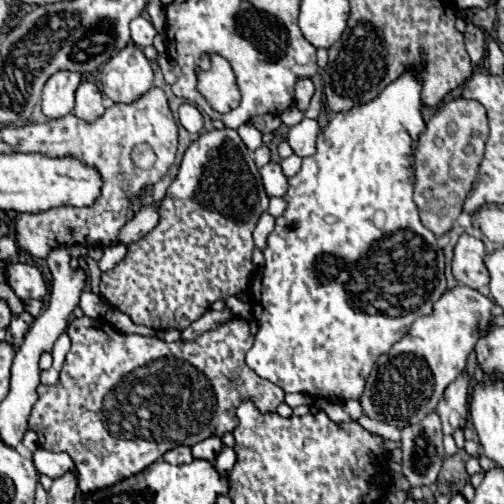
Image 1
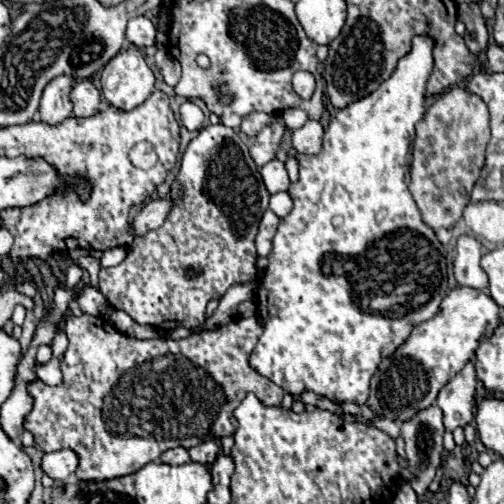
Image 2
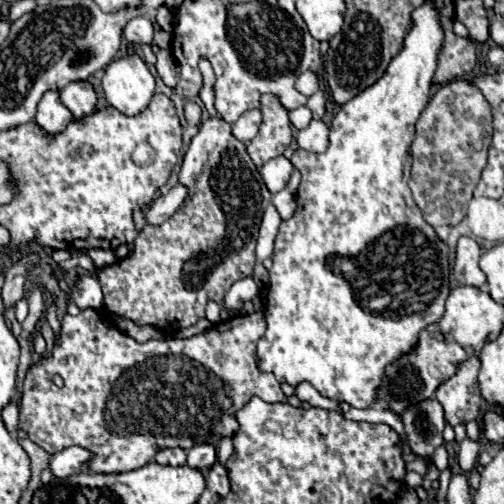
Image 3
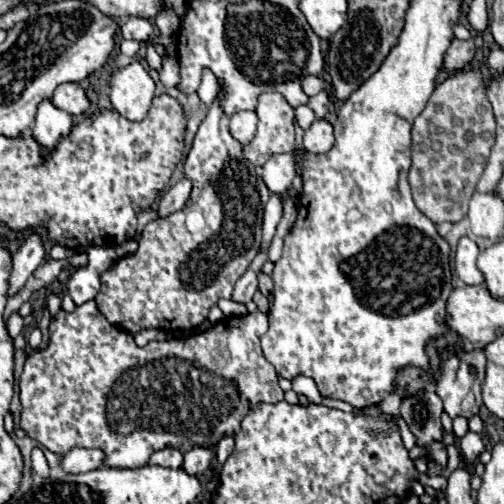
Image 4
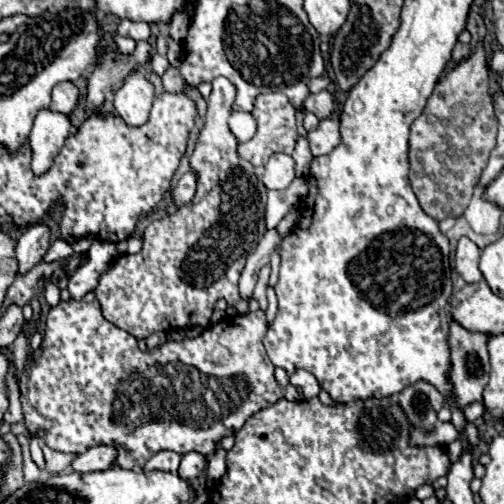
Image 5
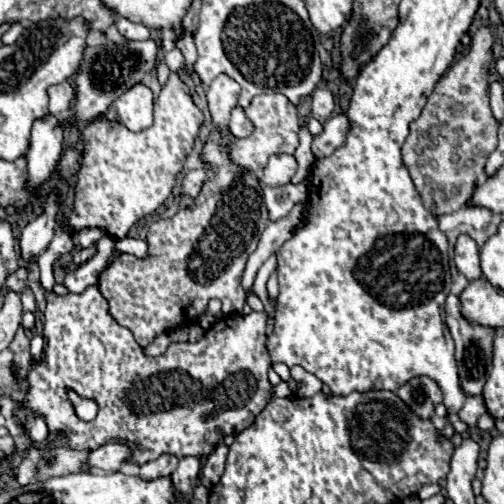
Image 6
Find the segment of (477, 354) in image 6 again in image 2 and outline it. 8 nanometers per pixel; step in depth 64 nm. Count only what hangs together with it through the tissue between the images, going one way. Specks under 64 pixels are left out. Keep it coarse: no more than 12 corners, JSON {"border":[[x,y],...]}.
{"border":[[470,360],[438,394],[446,430],[476,412],[476,368]]}

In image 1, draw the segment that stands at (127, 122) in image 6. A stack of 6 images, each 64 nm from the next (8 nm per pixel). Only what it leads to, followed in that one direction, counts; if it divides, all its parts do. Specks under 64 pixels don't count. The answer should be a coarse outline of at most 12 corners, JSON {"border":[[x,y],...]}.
{"border":[[130,42],[102,66],[104,96],[132,104],[154,72]]}

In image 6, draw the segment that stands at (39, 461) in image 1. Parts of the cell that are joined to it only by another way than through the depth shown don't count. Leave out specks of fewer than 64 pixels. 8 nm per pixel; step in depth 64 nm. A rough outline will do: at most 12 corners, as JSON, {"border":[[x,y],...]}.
{"border":[[104,444],[90,452],[88,466],[118,472],[130,460],[126,444]]}

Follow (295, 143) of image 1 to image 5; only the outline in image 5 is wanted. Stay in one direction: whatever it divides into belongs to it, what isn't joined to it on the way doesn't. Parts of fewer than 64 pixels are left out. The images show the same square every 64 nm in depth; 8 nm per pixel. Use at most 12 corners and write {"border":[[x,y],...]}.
{"border":[[320,120],[308,132],[314,156],[340,144],[340,120]]}

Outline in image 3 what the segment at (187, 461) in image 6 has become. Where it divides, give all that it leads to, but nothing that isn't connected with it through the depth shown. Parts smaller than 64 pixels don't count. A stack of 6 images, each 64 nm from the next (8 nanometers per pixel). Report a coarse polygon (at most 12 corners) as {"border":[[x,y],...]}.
{"border":[[196,444],[188,450],[188,466],[208,470],[216,462],[210,444]]}

